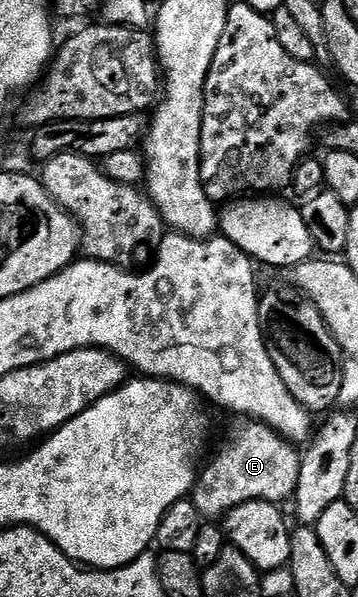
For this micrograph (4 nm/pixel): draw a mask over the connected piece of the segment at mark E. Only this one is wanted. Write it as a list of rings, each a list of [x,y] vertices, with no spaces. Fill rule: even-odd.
[[[244,419],[240,428],[235,428],[227,436],[227,445],[207,464],[207,469],[198,473],[195,487],[191,489],[189,499],[195,503],[197,510],[205,518],[222,518],[229,510],[241,506],[250,500],[268,500],[271,504],[279,504],[283,500],[290,501],[297,490],[299,481],[299,461],[301,452],[290,440],[283,439],[267,424],[257,420]]]

